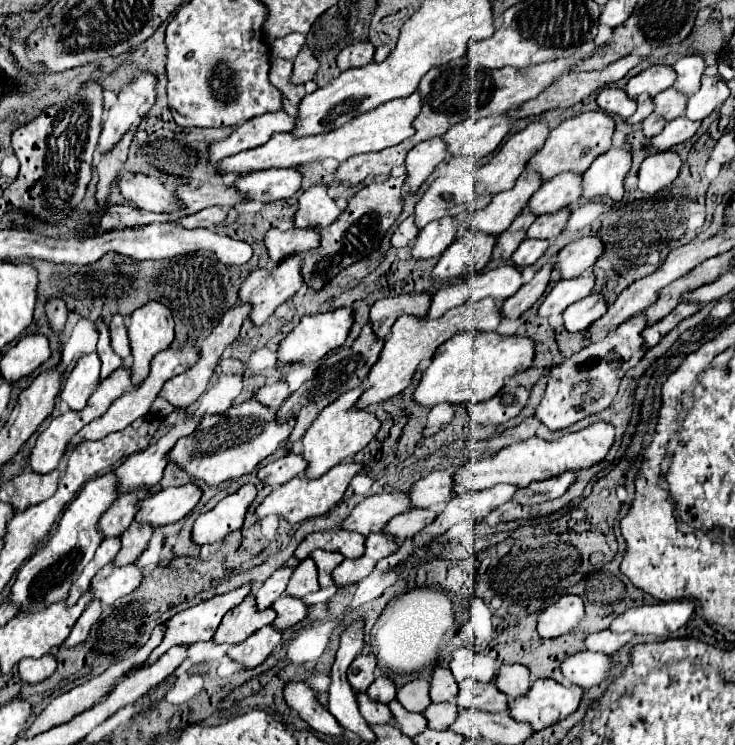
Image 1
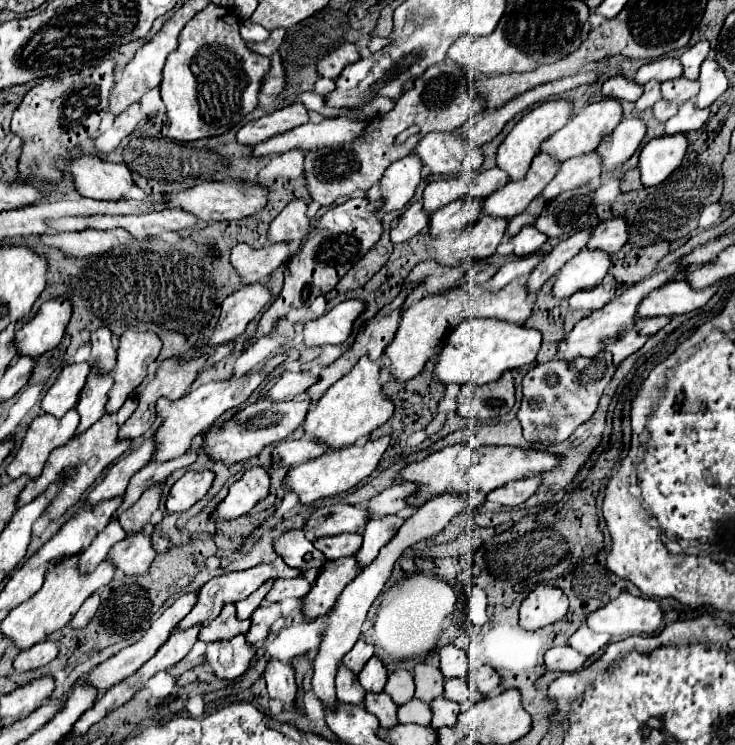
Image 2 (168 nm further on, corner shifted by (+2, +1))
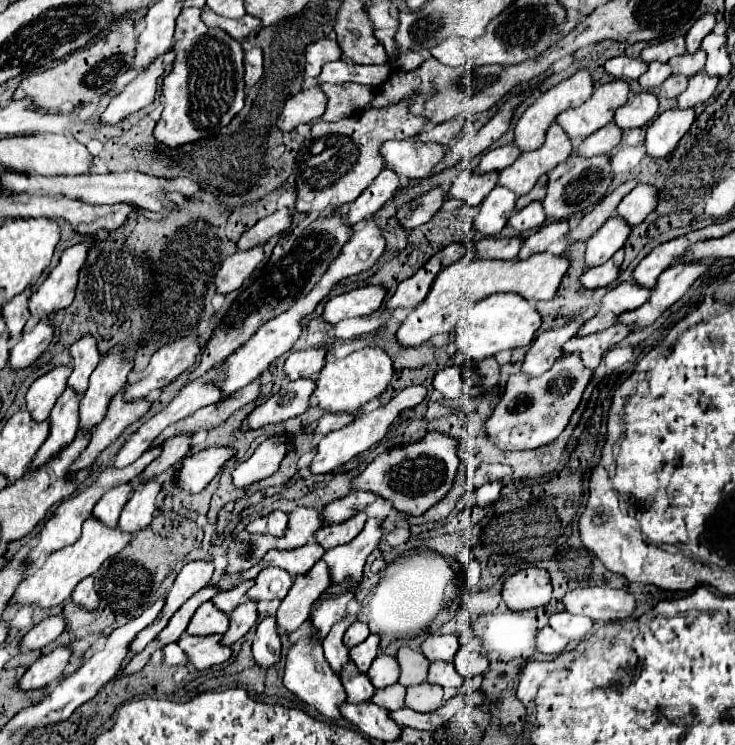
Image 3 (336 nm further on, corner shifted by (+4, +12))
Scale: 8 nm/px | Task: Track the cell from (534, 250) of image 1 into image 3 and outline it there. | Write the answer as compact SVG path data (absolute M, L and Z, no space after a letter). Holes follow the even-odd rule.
M532 202L528 204L526 208L522 208L520 212L512 214L508 224L518 232L518 234L524 234L524 232L530 232L530 230L536 230L544 224L546 216L544 216L544 210L542 210L542 204L540 202Z

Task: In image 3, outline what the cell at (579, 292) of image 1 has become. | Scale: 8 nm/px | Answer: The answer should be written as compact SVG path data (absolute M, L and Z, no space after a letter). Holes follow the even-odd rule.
M616 216L606 220L606 224L586 242L586 252L584 252L586 268L598 266L610 260L610 256L624 246L628 234L630 234L630 226L624 220Z

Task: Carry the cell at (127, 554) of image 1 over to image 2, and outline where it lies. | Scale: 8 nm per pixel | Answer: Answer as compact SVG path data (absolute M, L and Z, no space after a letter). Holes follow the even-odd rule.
M164 481L162 483L154 483L152 487L148 487L142 497L126 511L122 511L118 515L118 521L120 525L126 529L126 533L132 533L132 531L142 531L148 527L148 521L150 521L150 515L158 509L160 505L160 495L162 495L162 487L164 487Z

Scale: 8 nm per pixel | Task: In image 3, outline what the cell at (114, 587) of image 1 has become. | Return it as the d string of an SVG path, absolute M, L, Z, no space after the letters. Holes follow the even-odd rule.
M158 480L140 484L138 488L134 488L132 498L126 502L126 506L120 514L118 528L126 534L136 536L138 530L144 530L146 526L150 526L154 520L158 494L160 494L160 482Z

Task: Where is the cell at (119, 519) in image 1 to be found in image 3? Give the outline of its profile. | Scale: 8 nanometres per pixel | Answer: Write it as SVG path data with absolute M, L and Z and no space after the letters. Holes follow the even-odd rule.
M260 376L254 384L248 384L246 388L234 392L230 398L226 398L226 400L222 400L222 402L216 402L216 404L210 404L210 406L194 412L194 414L188 416L186 420L180 420L176 428L164 430L162 436L156 438L156 442L152 444L152 448L164 444L168 438L176 436L176 434L190 432L190 438L198 438L200 432L210 432L212 428L222 426L236 410L244 408L248 402L252 402L252 400L258 396L260 384L262 384L262 376Z

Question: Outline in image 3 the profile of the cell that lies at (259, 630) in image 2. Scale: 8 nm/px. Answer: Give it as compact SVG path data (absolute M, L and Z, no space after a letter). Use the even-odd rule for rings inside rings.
M248 600L244 604L240 604L232 614L230 614L230 628L222 638L222 644L230 646L236 640L240 640L242 636L248 634L250 628L254 628L254 624L258 622L258 610L256 610L256 602Z

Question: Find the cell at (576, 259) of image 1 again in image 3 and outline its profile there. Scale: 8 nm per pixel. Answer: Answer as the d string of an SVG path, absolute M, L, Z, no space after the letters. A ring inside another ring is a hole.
M640 184L622 198L622 202L616 208L616 216L626 220L630 226L636 226L656 208L656 198L658 192L654 190L654 186Z

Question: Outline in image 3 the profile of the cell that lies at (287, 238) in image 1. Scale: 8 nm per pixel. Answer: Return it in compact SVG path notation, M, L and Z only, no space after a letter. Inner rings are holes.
M264 246L250 248L250 250L238 250L236 254L228 256L218 274L216 274L216 288L218 292L232 292L238 290L262 264L264 260Z

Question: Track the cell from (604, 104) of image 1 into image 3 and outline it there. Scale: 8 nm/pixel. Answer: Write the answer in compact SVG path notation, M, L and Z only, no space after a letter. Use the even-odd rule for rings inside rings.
M616 56L616 58L610 58L604 68L614 78L620 78L620 80L636 80L636 78L640 78L646 72L648 64L642 62L640 58Z

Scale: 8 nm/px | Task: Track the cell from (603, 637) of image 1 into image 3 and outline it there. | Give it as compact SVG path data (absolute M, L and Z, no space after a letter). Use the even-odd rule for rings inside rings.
M560 612L560 614L552 614L550 616L550 626L566 636L568 640L582 640L590 634L594 622L588 616L576 616L570 612Z

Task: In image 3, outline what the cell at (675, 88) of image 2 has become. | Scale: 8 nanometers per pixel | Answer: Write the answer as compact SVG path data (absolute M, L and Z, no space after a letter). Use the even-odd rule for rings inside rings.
M698 50L696 54L676 56L668 64L672 68L672 74L682 74L682 76L688 76L690 78L690 76L698 74L704 68L704 62L706 62L706 54L704 54L704 50Z

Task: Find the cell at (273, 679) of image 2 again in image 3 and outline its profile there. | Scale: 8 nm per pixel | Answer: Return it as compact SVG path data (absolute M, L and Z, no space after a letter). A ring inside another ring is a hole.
M274 616L258 622L252 652L254 652L256 664L264 670L276 666L282 660L282 644L280 644L280 636L278 636L278 630L276 630Z

